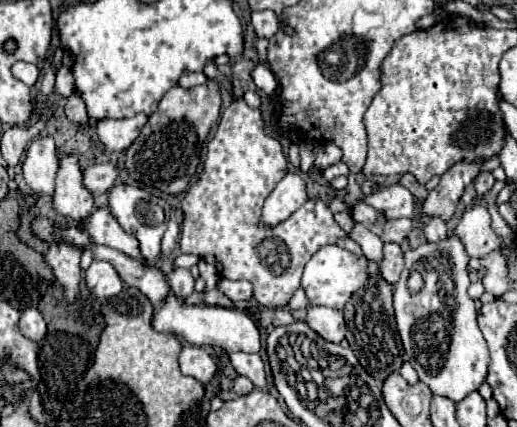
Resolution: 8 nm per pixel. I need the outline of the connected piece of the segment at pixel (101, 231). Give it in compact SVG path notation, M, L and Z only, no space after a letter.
M99 207L91 217L89 217L89 223L85 227L93 239L93 243L97 245L107 245L107 247L113 247L133 259L139 259L141 263L147 263L149 261L139 253L139 243L133 235L125 233L121 229L121 225L117 223L117 219L109 213L107 207Z

